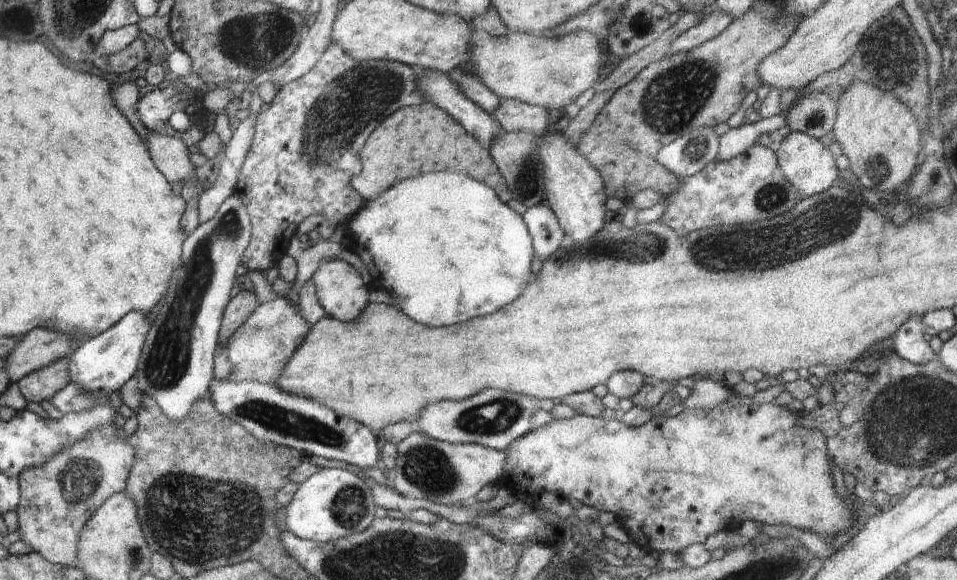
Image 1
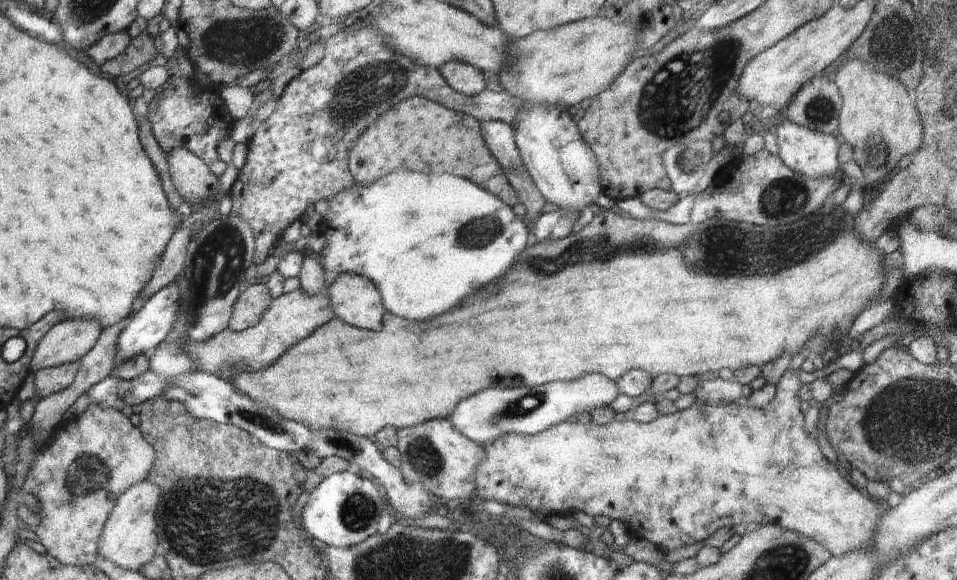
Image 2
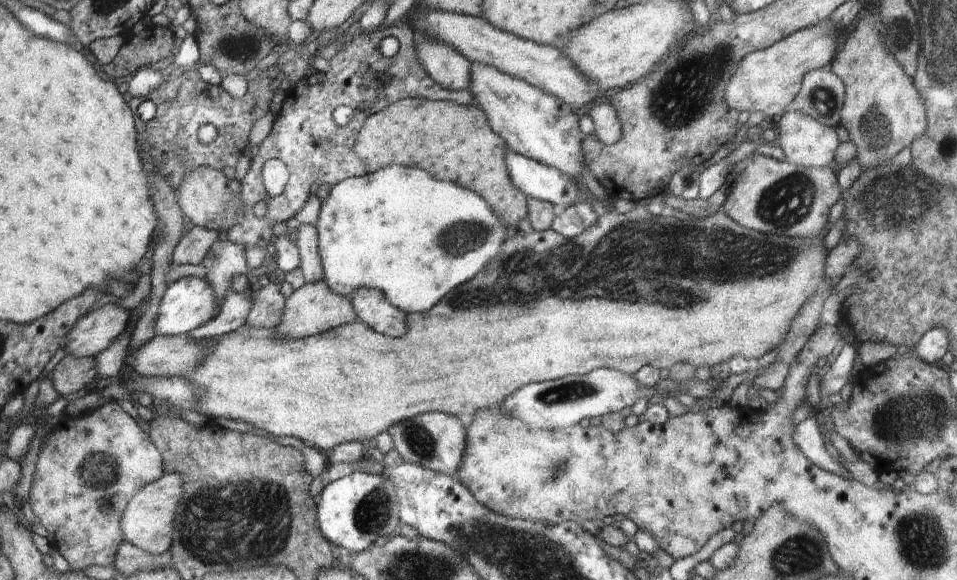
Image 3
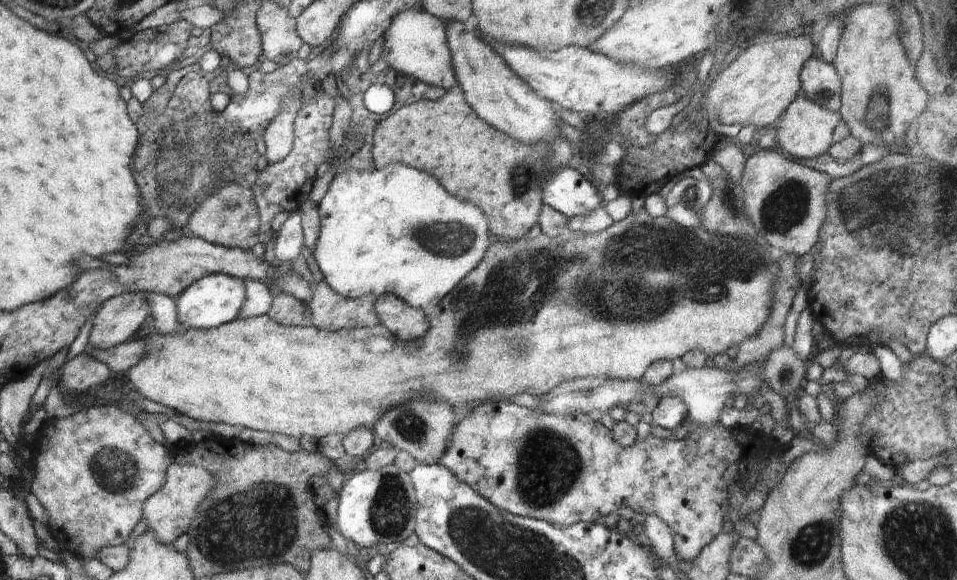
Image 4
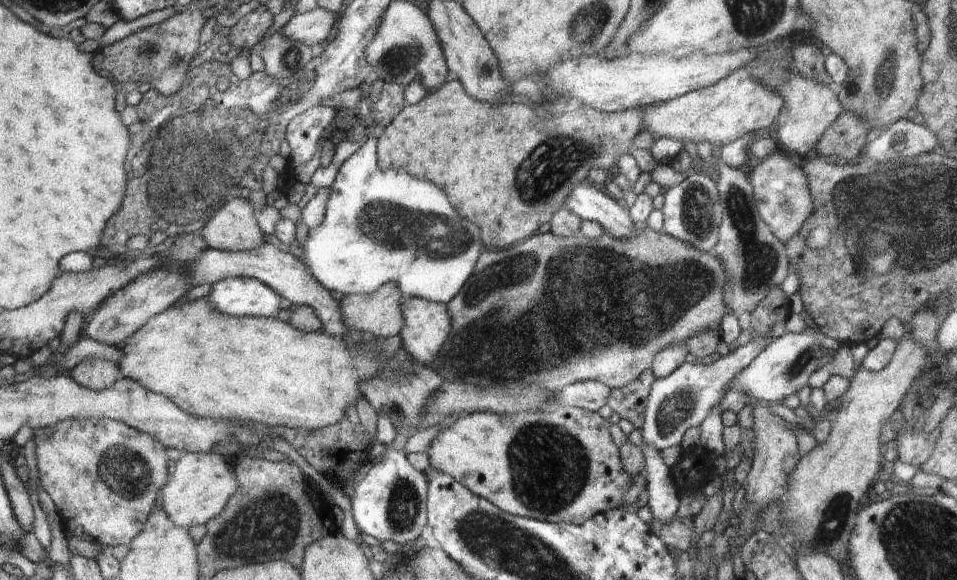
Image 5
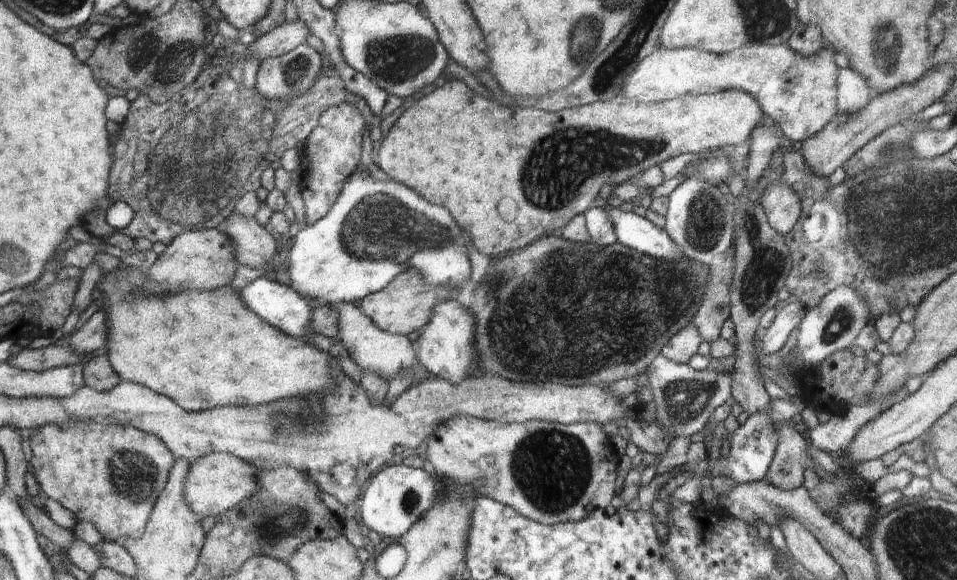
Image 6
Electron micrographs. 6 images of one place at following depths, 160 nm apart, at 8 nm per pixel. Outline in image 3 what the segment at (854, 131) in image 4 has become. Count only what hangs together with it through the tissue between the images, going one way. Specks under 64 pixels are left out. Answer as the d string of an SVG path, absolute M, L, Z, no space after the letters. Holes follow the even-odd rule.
M875 15L862 18L846 34L842 48L834 53L829 68L845 83L845 102L842 108L842 127L848 130L850 141L856 146L857 160L863 171L888 166L899 152L910 147L914 138L922 138L926 134L927 116L925 98L918 94L912 84L912 78L904 72L902 66L894 60L894 56L882 46L878 30L876 30Z

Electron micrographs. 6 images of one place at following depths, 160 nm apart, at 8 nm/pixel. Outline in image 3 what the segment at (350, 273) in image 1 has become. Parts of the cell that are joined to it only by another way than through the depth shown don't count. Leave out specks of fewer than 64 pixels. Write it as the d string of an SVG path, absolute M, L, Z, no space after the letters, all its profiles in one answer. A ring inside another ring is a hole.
M358 288L349 299L358 321L374 326L374 330L382 330L382 334L406 334L406 313L392 306L380 290Z

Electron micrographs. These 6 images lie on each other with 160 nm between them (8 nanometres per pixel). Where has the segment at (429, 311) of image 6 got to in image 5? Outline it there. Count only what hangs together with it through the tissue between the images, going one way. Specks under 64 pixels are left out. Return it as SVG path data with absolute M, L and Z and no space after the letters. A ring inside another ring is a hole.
M388 282L373 294L346 294L338 304L344 316L344 324L379 338L390 338L401 333L404 328L402 302L411 298L404 296L396 284Z

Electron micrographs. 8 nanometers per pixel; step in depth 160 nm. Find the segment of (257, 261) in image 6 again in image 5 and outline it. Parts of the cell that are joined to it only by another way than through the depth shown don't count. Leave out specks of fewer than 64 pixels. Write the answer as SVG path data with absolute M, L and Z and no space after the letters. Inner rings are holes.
M246 198L222 203L222 208L212 214L199 235L209 247L217 250L252 251L264 244L264 234L258 228L252 206Z

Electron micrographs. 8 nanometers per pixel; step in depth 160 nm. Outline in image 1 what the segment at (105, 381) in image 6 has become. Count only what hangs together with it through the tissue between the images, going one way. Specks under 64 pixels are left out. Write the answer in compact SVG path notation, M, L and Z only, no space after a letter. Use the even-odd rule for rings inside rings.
M68 358L54 361L44 369L38 369L17 382L19 390L27 402L44 402L50 400L70 381Z

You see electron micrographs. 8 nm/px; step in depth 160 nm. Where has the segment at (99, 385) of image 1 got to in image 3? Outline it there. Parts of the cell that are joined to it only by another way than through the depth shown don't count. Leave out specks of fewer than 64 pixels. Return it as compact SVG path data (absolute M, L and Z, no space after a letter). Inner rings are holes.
M185 277L169 284L168 289L162 294L156 318L156 336L174 336L187 334L210 322L218 315L220 300L214 294L214 288L204 278Z

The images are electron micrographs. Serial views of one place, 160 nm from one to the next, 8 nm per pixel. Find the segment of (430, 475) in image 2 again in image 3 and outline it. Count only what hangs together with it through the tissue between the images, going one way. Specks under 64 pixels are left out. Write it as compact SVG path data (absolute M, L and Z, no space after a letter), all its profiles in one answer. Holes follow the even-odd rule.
M426 412L420 414L418 418L404 420L392 426L387 432L392 437L394 449L402 456L405 463L416 464L436 474L446 474L456 478L468 445L466 429L466 422L452 414Z

